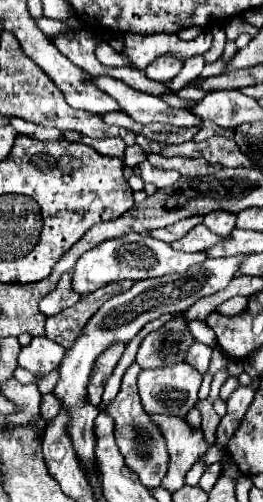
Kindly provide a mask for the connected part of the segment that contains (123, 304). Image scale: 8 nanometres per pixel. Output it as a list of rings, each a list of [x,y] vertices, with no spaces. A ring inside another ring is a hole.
[[[224,257],[224,259],[206,259],[202,265],[194,265],[194,269],[188,269],[184,273],[172,273],[156,279],[144,279],[134,283],[128,291],[114,295],[108,299],[98,313],[88,321],[84,327],[84,333],[78,337],[72,349],[66,351],[64,361],[60,365],[60,381],[54,387],[54,393],[62,397],[62,405],[66,405],[72,411],[72,421],[68,427],[68,433],[72,437],[74,451],[82,465],[92,467],[94,461],[94,445],[96,445],[96,433],[92,429],[94,419],[98,417],[98,409],[90,403],[86,403],[86,385],[90,381],[90,371],[94,365],[94,359],[114,341],[128,343],[146,323],[158,319],[162,313],[184,313],[190,305],[194,305],[198,299],[218,293],[228,287],[228,283],[236,277],[236,269],[240,267],[240,261],[244,257]]]

